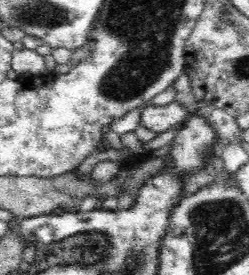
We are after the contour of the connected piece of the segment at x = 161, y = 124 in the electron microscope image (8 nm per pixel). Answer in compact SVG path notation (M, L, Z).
M174 100L163 106L147 104L139 117L138 129L142 126L156 134L167 132L176 124L180 124L190 113Z

